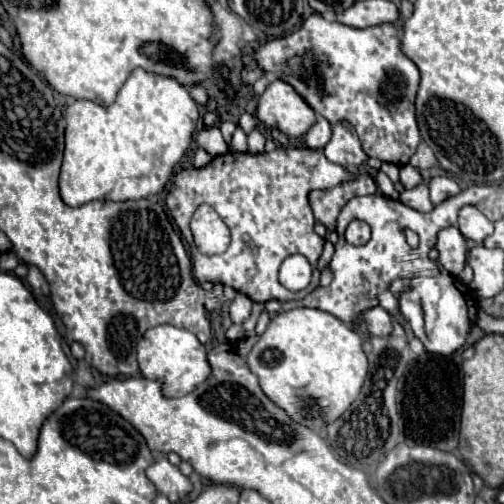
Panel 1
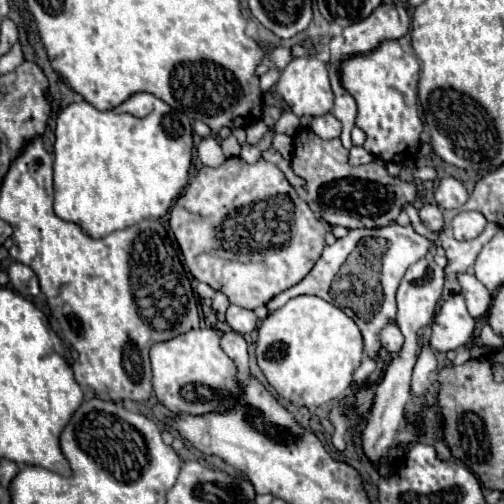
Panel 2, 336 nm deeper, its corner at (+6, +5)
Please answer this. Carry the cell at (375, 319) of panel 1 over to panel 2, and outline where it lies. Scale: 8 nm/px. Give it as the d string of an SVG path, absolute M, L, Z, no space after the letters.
M388 324L382 332L380 332L380 340L382 340L382 346L390 352L390 354L398 354L402 344L404 344L404 336L400 332L400 328L396 324Z

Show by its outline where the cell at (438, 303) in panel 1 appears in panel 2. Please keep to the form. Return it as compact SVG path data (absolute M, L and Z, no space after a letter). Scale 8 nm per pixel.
M454 294L440 306L440 312L434 318L430 344L434 350L440 350L440 352L466 346L472 338L474 326L476 322L466 310L464 296Z

